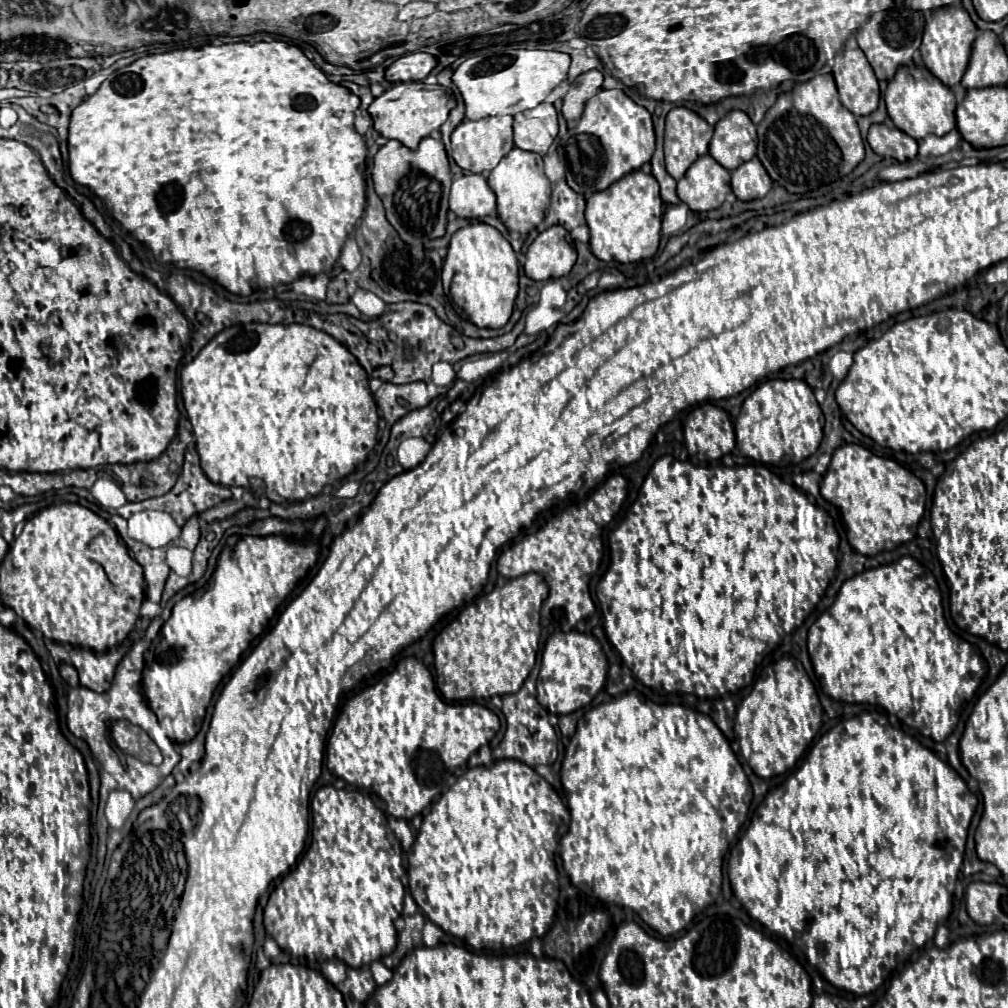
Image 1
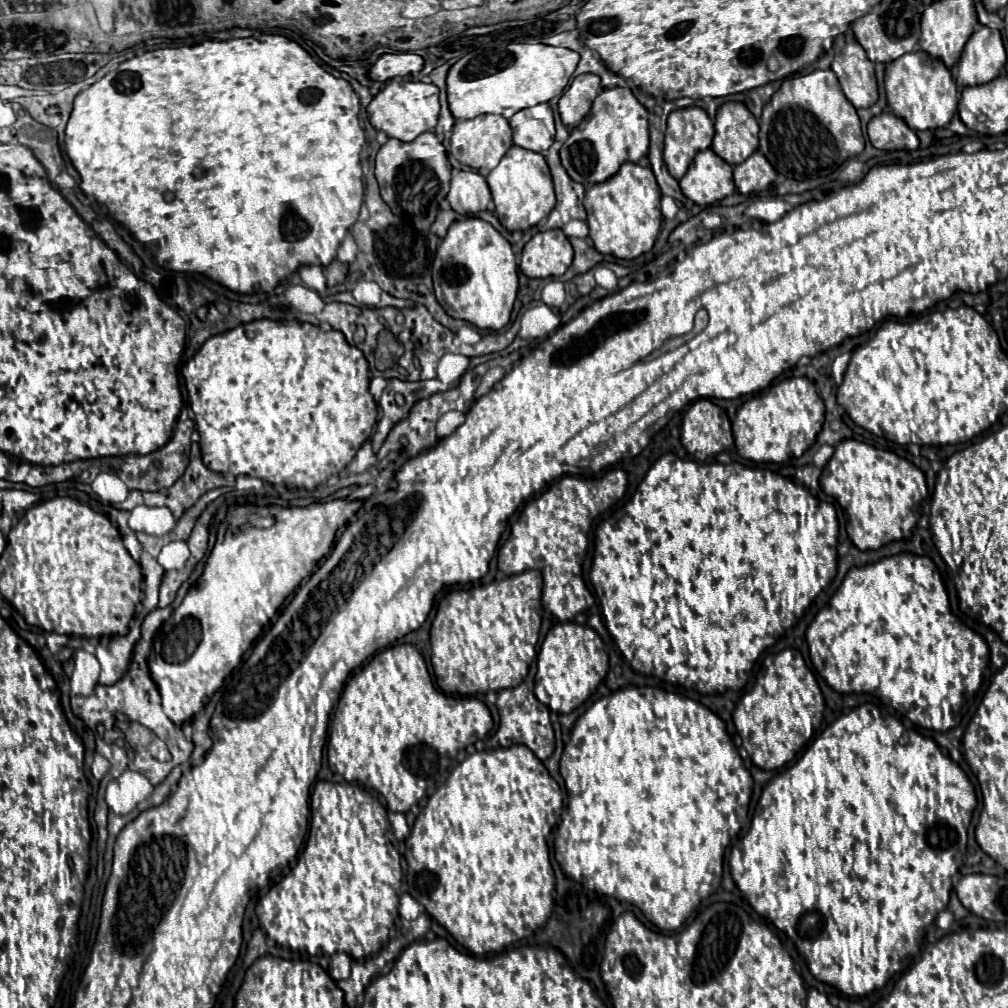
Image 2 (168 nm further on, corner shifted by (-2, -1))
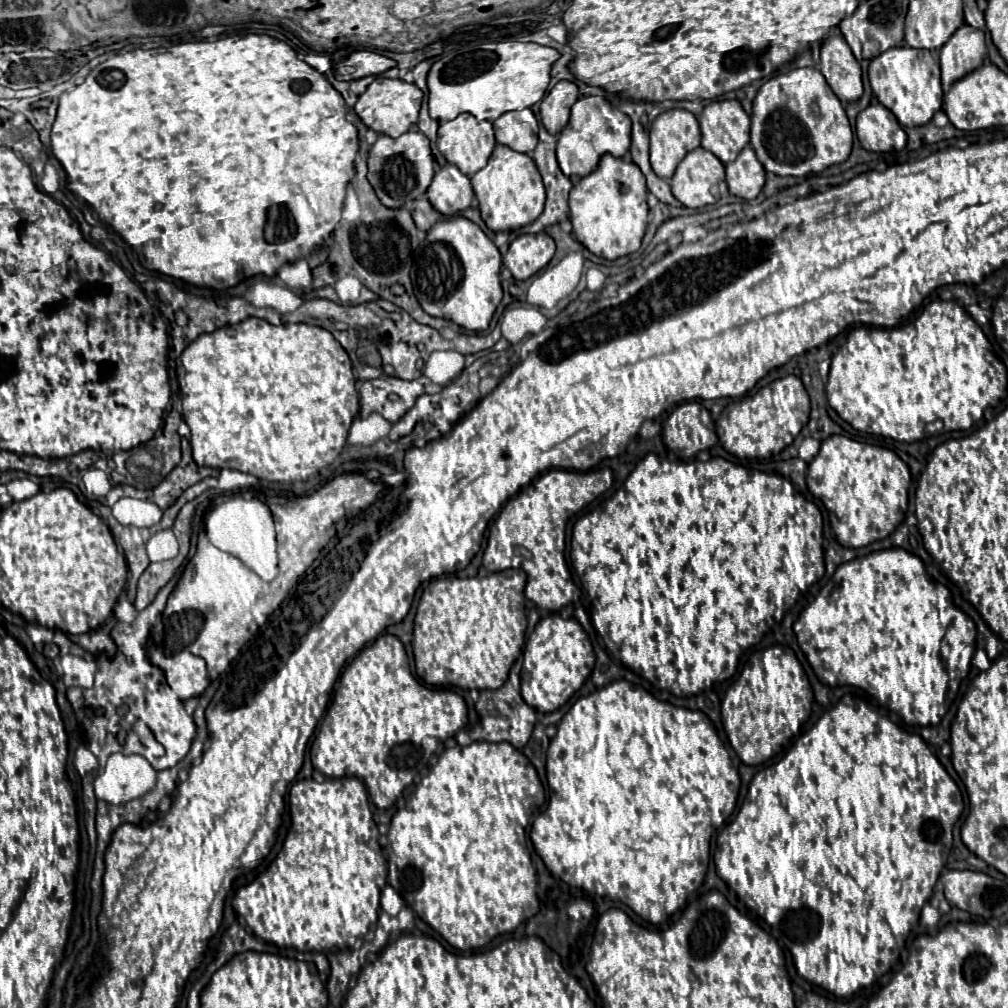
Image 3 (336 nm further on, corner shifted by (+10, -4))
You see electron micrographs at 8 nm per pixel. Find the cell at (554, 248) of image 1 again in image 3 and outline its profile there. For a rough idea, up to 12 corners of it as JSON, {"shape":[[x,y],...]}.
{"shape":[[546,233],[520,235],[504,255],[514,279],[530,279],[554,257]]}

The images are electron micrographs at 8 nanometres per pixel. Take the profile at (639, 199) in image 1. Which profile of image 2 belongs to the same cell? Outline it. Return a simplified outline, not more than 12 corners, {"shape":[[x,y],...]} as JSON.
{"shape":[[624,162],[586,192],[596,250],[626,260],[654,246],[662,194]]}

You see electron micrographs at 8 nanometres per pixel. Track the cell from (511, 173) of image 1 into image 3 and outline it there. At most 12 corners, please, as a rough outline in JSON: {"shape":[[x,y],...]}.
{"shape":[[496,145],[471,178],[490,231],[524,227],[544,209],[534,161]]}

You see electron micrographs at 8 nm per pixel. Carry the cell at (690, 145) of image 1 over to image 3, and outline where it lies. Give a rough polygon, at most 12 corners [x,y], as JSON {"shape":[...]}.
{"shape":[[686,109],[660,113],[650,129],[650,163],[670,179],[700,147]]}

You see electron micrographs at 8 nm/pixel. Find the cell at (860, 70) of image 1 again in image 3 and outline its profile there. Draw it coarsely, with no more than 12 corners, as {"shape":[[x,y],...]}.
{"shape":[[842,35],[822,45],[820,71],[842,103],[862,97],[862,71]]}

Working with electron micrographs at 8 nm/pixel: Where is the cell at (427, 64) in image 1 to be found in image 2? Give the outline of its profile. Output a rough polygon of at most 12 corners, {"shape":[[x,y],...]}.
{"shape":[[412,52],[382,54],[368,70],[386,82],[420,72],[424,60]]}

